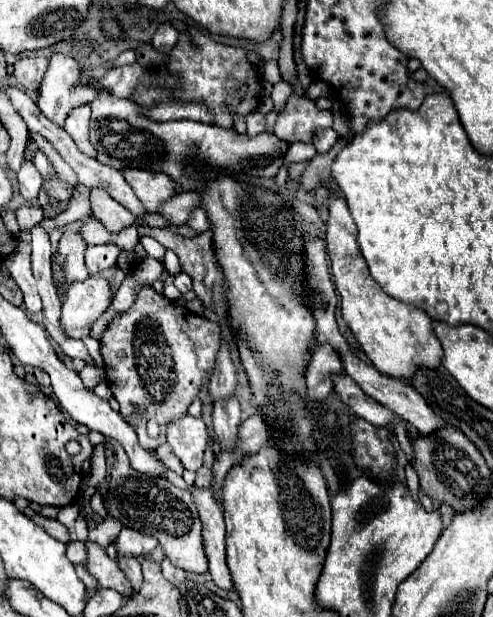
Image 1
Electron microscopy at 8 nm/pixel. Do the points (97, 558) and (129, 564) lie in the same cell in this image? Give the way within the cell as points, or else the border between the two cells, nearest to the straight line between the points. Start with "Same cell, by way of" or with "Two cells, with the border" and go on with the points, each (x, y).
Two cells, with the border (116, 559), (117, 565), (125, 572), (125, 575), (130, 579), (130, 582), (134, 587), (135, 593)

